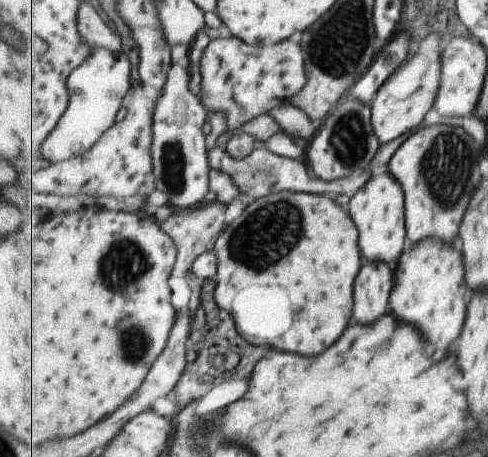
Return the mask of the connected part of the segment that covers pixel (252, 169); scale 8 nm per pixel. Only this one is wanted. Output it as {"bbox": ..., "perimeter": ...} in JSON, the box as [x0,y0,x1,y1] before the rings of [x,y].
{"bbox":[208,144,373,199],"perimeter":[[[264,144],[258,145],[244,159],[235,158],[226,149],[216,146],[209,151],[208,156],[210,157],[209,161],[212,168],[227,173],[242,193],[253,196],[255,199],[258,199],[260,196],[264,197],[284,191],[316,193],[319,195],[346,194],[353,197],[373,176],[367,170],[367,172],[362,174],[352,175],[351,177],[335,181],[325,181],[318,177],[311,178],[309,165],[305,159],[297,160],[274,154]]]}

